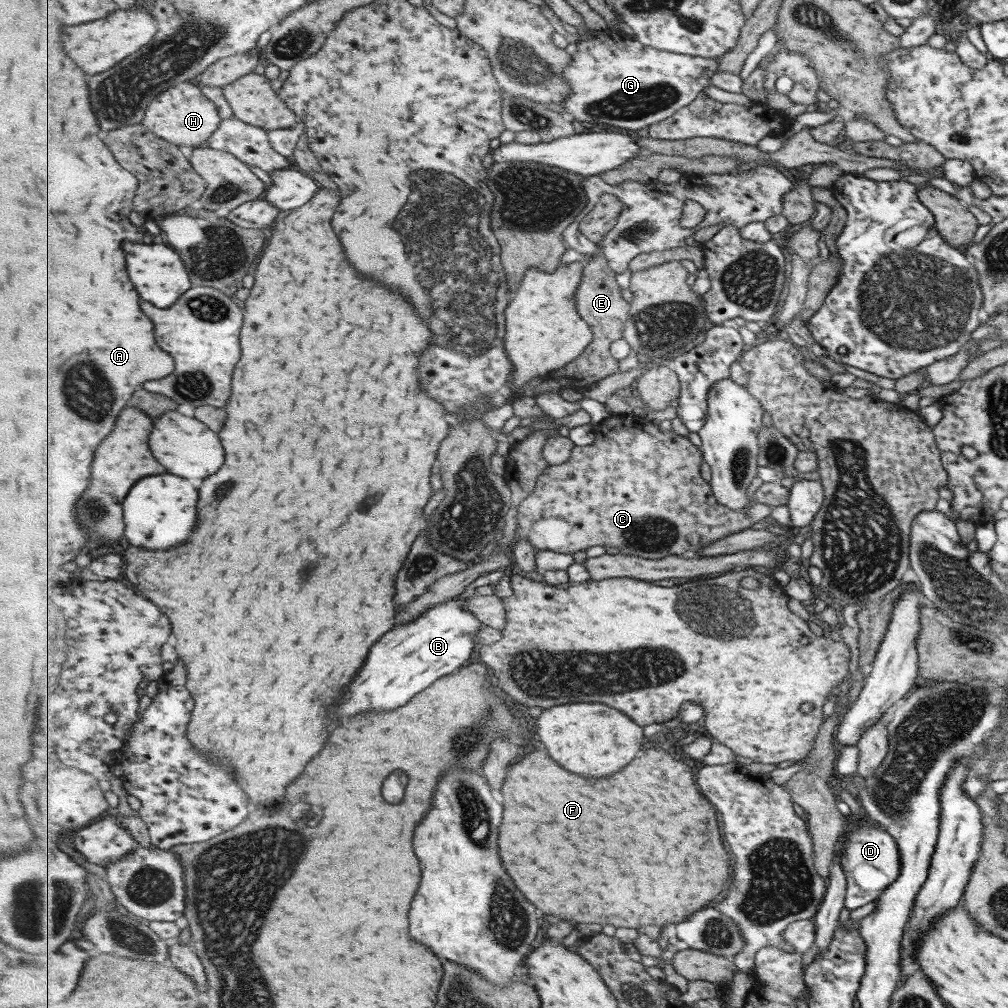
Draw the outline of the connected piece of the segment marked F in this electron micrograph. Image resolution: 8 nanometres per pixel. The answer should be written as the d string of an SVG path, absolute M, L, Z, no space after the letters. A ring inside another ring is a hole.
M671 745L664 749L661 749L660 746L645 749L631 761L627 768L623 768L623 772L605 776L601 780L597 778L597 788L595 788L595 778L585 778L585 776L565 770L557 760L553 760L549 756L547 748L539 747L535 752L527 754L521 762L511 766L500 792L503 798L503 820L499 826L497 846L499 846L501 864L507 870L507 874L513 878L517 888L521 888L523 896L543 914L559 916L559 918L567 918L567 920L591 922L591 924L597 922L601 926L613 925L615 928L638 929L645 925L659 925L661 928L670 926L672 929L673 926L684 922L693 914L709 908L715 902L715 898L726 890L725 884L731 874L731 862L729 862L729 852L723 846L721 828L717 826L719 812L715 810L715 805L699 792L696 776L691 770L691 766L687 766L687 761L681 760L681 755ZM595 796L597 796L597 824L595 824L595 812L593 812Z

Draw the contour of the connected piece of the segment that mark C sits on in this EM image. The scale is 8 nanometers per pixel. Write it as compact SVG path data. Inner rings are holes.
M613 414L610 418L604 420L603 423L595 425L595 430L597 437L595 442L587 446L576 445L572 453L573 458L566 464L559 466L549 465L548 470L538 479L535 492L528 499L523 500L521 506L519 506L517 540L531 541L531 545L535 546L537 552L545 549L571 555L573 552L579 552L579 550L587 550L589 546L615 546L619 548L620 552L626 555L659 560L671 555L688 556L697 554L703 547L707 547L707 545L721 538L726 538L731 534L751 529L751 526L757 524L757 522L769 522L769 514L773 512L774 506L763 503L752 503L750 508L732 511L729 507L719 504L712 490L712 485L709 481L705 480L702 474L702 466L704 464L703 452L689 438L679 436L677 432L661 430L659 426L651 424L645 419L639 419L634 415L616 416Z

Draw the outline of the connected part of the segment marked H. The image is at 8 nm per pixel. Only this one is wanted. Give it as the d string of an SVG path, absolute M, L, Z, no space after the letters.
M185 81L183 84L171 85L169 90L165 89L161 96L153 99L147 107L143 123L157 136L171 143L195 149L219 129L221 116L217 112L217 106L201 92L201 85L197 81Z

